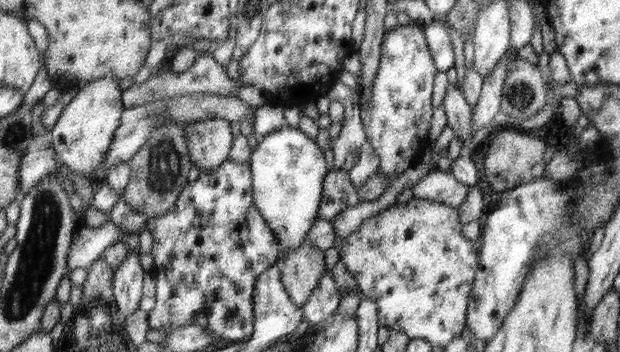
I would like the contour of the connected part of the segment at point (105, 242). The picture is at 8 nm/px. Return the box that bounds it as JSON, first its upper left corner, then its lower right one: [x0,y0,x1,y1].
[67,221,121,269]

